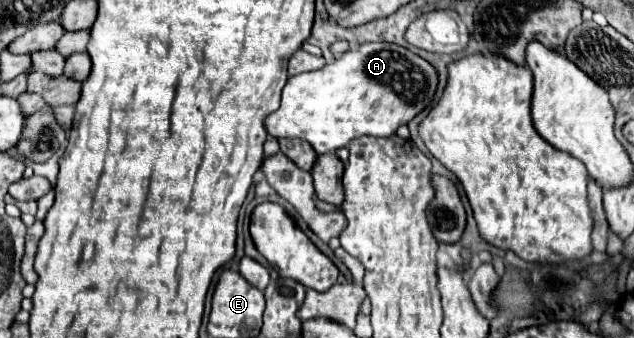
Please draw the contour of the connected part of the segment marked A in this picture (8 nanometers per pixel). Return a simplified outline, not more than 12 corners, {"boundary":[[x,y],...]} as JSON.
{"boundary":[[363,43],[289,77],[265,117],[319,155],[393,135],[433,99],[437,71]]}

